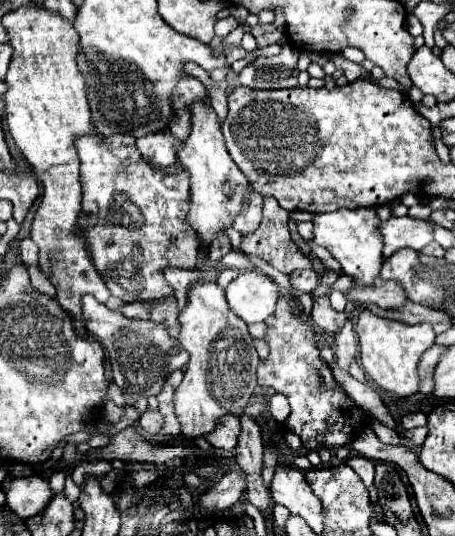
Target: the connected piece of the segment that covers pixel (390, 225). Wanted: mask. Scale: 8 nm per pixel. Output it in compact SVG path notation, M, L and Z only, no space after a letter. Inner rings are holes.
M391 216L387 222L379 224L379 230L385 240L383 258L389 258L399 248L413 248L421 252L429 242L433 242L433 222L429 220Z

